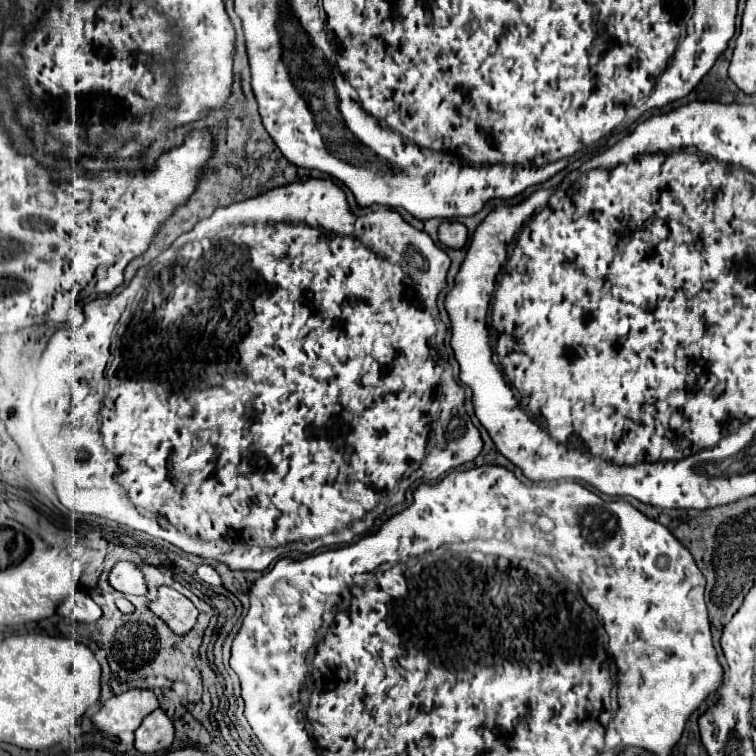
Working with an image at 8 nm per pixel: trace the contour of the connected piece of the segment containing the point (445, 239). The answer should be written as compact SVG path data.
M442 222L438 230L438 238L444 246L450 248L464 248L468 240L468 230L460 222Z

